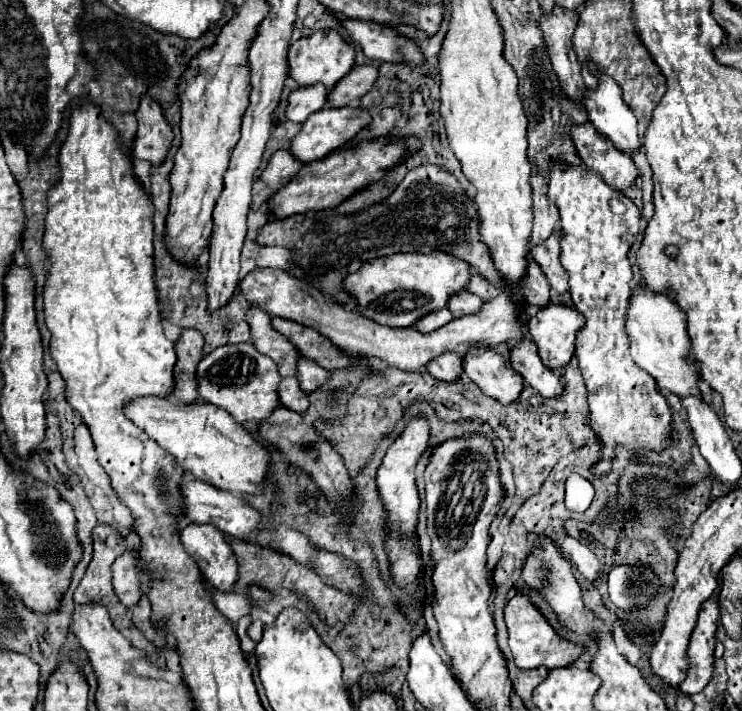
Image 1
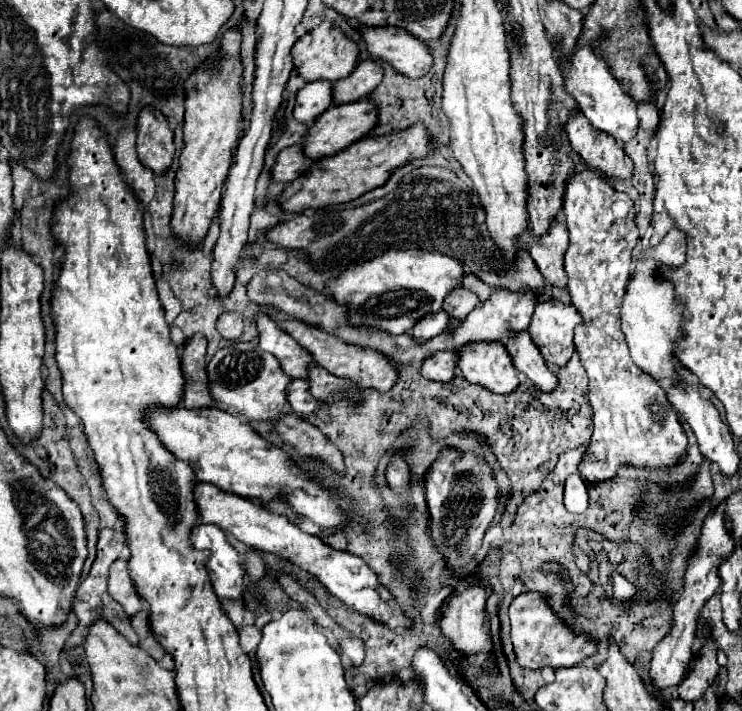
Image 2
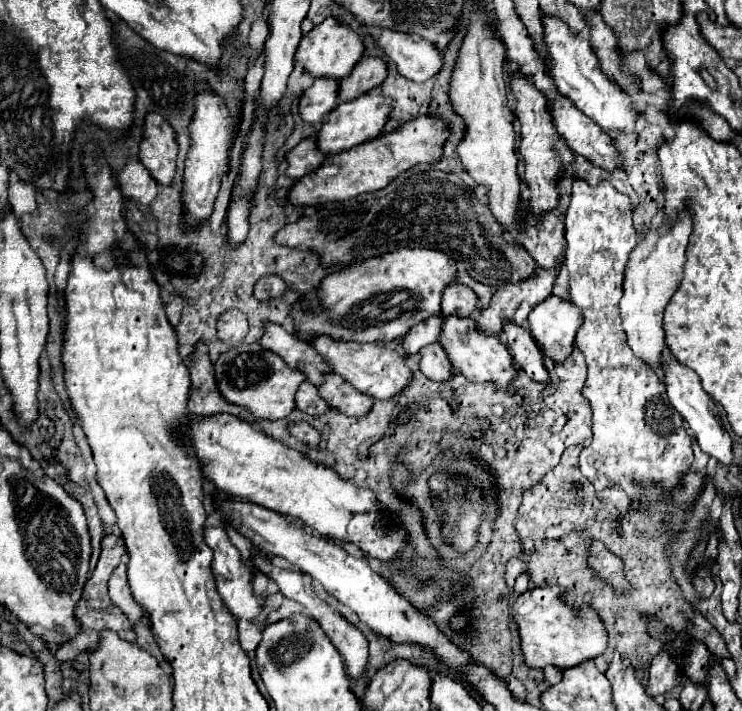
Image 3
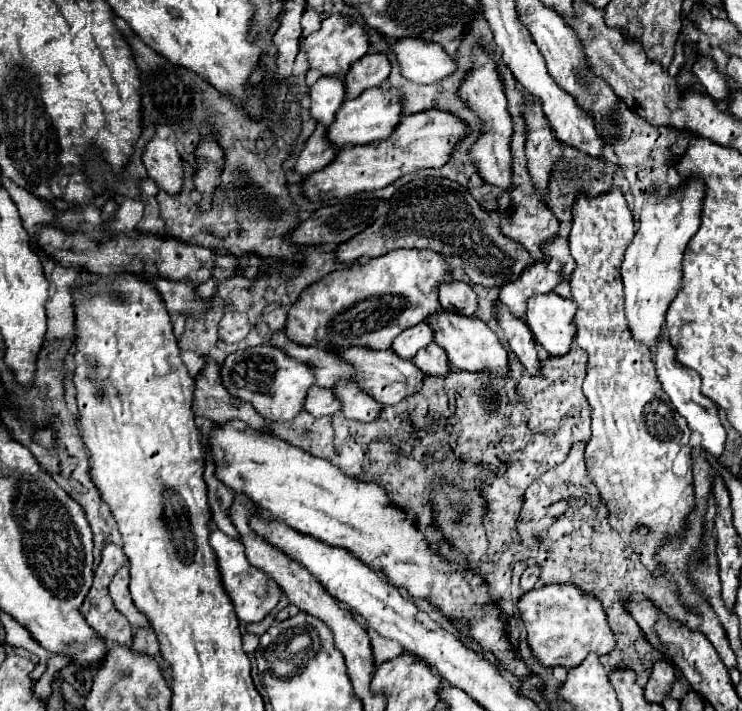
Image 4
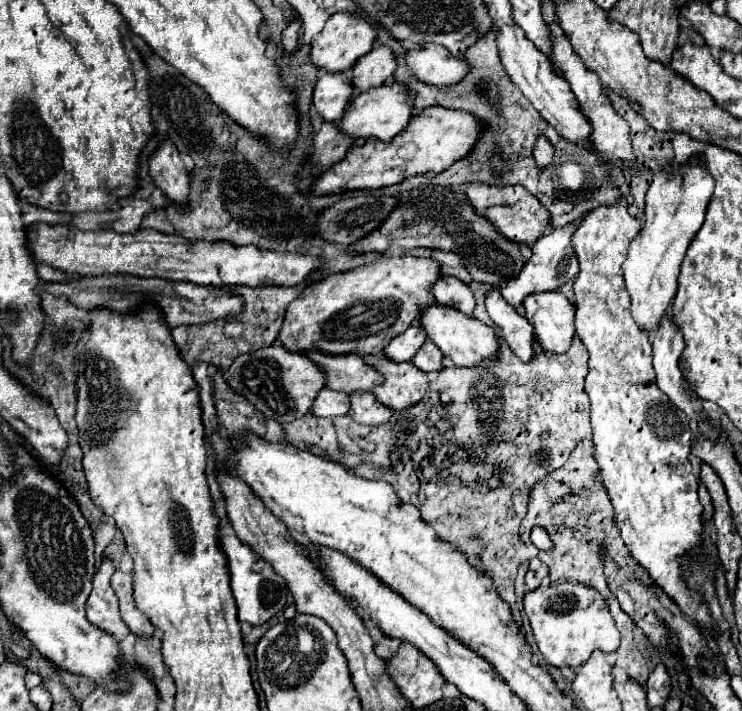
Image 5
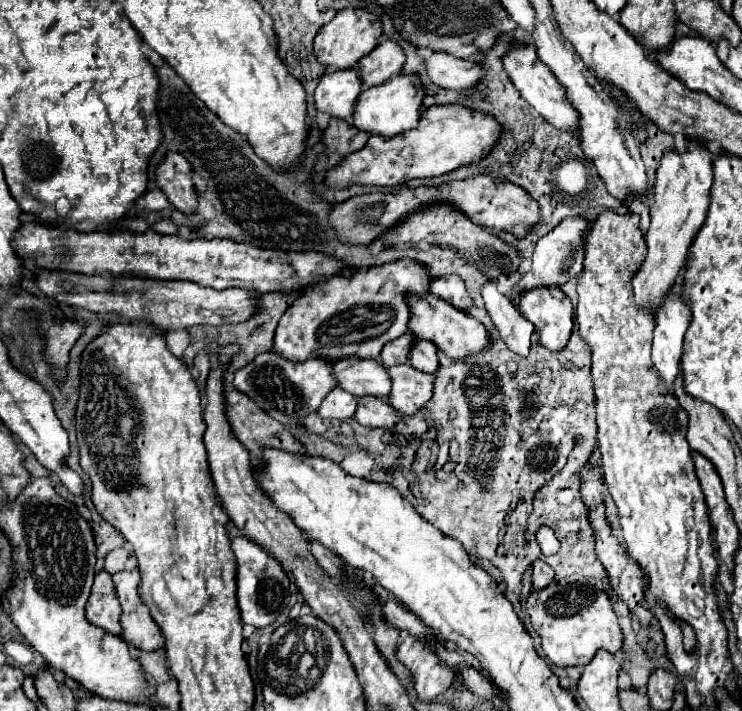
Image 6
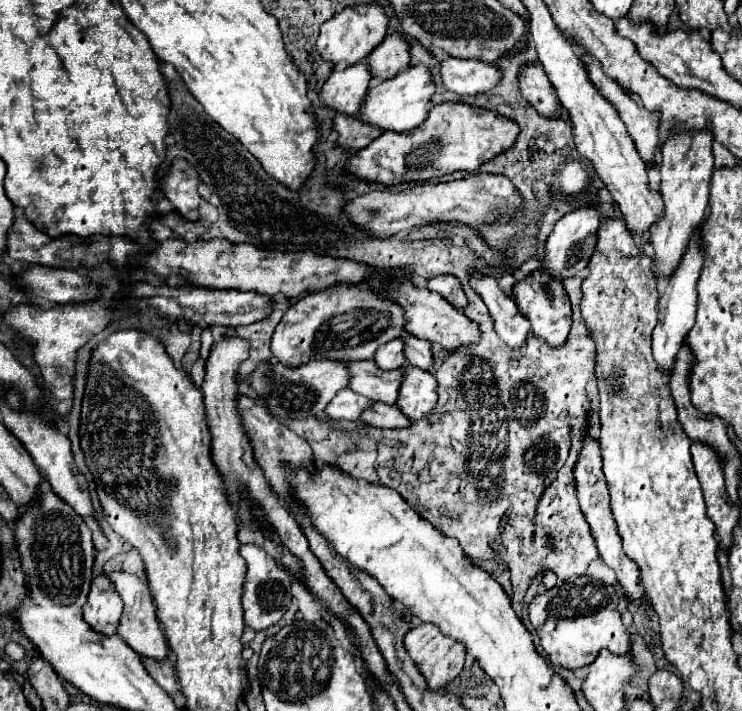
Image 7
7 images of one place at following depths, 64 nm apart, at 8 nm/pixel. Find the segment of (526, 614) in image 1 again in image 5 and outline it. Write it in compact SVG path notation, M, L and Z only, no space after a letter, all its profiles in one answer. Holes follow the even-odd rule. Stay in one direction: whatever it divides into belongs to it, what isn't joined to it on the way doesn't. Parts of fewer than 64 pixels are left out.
M564 582L562 586L540 586L524 596L524 610L530 618L536 644L550 666L582 666L594 650L616 652L620 632L602 594L586 584Z

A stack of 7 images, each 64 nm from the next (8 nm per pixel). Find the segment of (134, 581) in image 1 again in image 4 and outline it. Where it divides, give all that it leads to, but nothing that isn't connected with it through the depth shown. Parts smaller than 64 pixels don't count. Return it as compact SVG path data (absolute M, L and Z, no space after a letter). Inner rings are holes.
M120 568L114 578L112 578L112 584L110 584L110 596L116 604L116 608L128 618L128 622L132 626L138 626L138 628L148 628L148 620L146 616L134 606L132 598L130 598L130 590L128 590L128 582L130 582L130 574L128 574L128 568Z

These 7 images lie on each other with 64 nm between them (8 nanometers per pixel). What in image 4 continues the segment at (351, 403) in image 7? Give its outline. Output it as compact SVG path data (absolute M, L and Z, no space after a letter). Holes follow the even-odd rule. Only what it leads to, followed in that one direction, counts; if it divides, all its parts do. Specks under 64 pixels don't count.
M314 386L314 388L310 388L310 396L306 400L304 410L316 418L332 416L332 414L338 414L342 410L342 402L336 398L336 394L332 390Z

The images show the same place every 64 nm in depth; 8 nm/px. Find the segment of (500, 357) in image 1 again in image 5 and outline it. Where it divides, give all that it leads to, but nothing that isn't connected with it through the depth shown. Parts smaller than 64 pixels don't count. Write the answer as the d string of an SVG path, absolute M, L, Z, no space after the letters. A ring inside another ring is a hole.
M430 304L422 310L420 316L420 328L426 332L426 336L442 350L444 356L448 356L456 366L472 368L480 360L494 358L498 350L498 342L494 336L494 330L486 326L484 322L478 322L472 316L466 316L454 308L442 306L442 304Z

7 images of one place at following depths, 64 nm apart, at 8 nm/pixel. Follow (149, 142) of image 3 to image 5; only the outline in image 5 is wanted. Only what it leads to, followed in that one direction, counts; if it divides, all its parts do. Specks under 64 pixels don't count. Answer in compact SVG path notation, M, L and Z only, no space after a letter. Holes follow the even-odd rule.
M164 140L156 154L150 158L150 176L170 202L182 206L188 204L190 176L172 140Z

